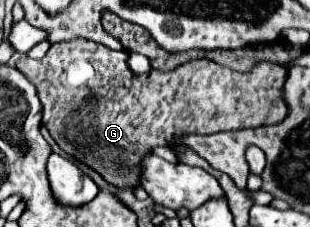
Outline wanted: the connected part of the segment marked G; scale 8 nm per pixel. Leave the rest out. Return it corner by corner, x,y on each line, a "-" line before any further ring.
74,38
70,42
52,44
42,60
20,58
16,68
36,86
44,106
42,122
56,144
74,160
96,170
108,184
124,190
140,186
142,160
152,154
156,146
170,146
170,142
190,134
214,134
222,130
280,124
290,110
282,96
288,70
270,62
262,62
252,72
240,74
220,66
218,62
202,58
186,62
170,72
150,70
144,76
134,76
126,64
124,50
110,50
92,40

